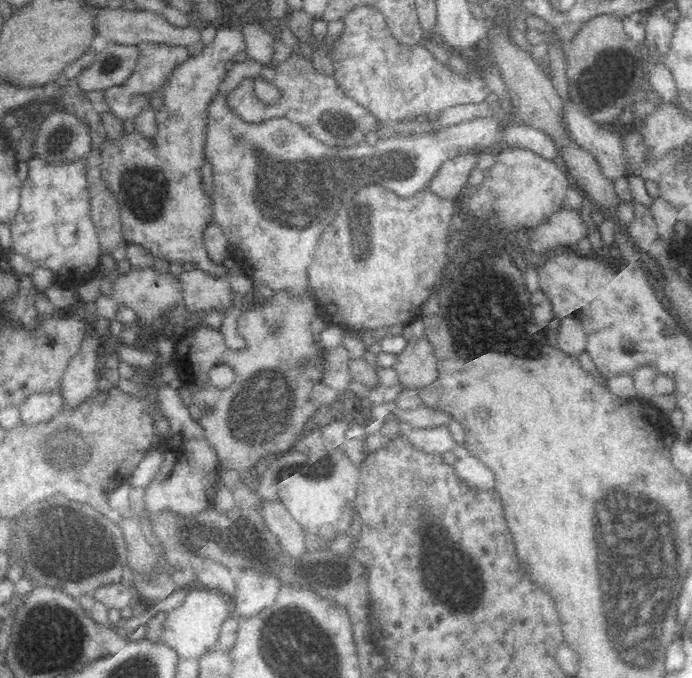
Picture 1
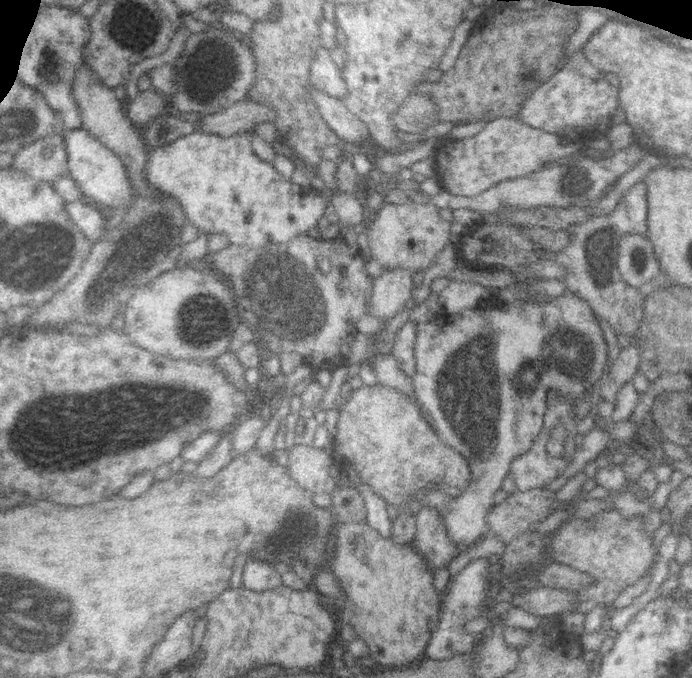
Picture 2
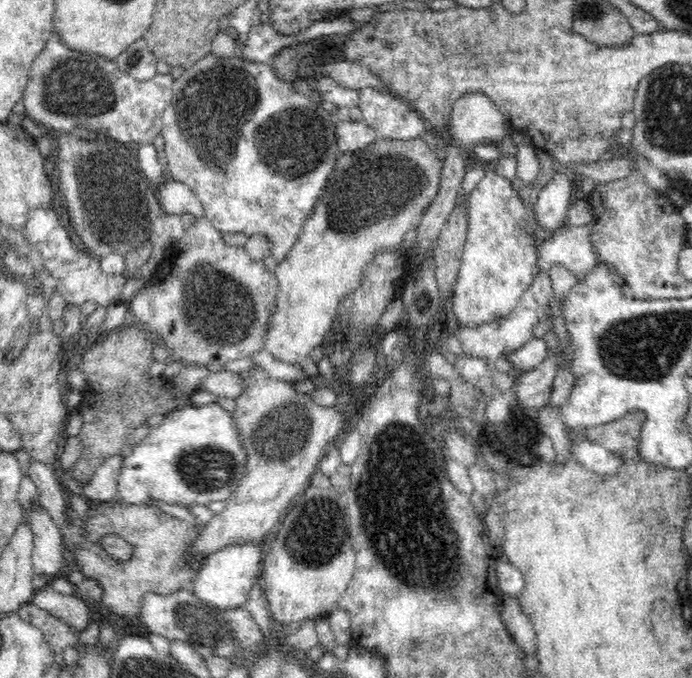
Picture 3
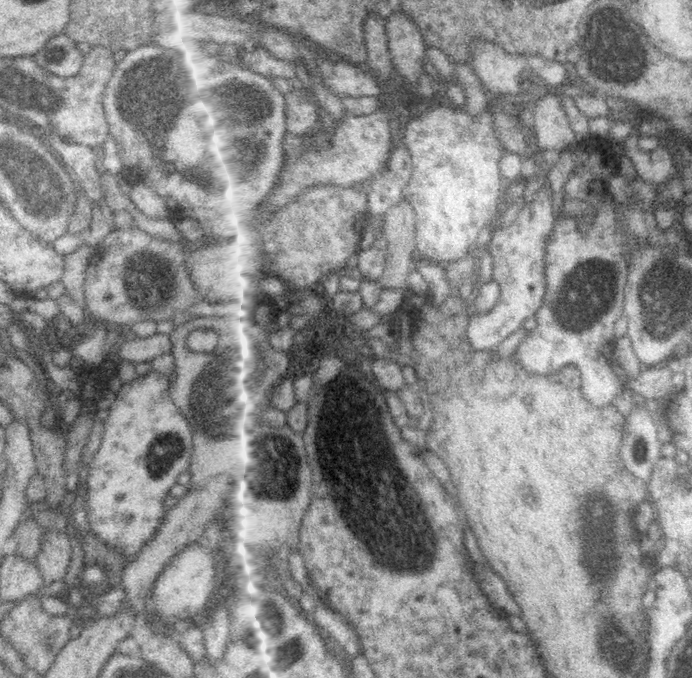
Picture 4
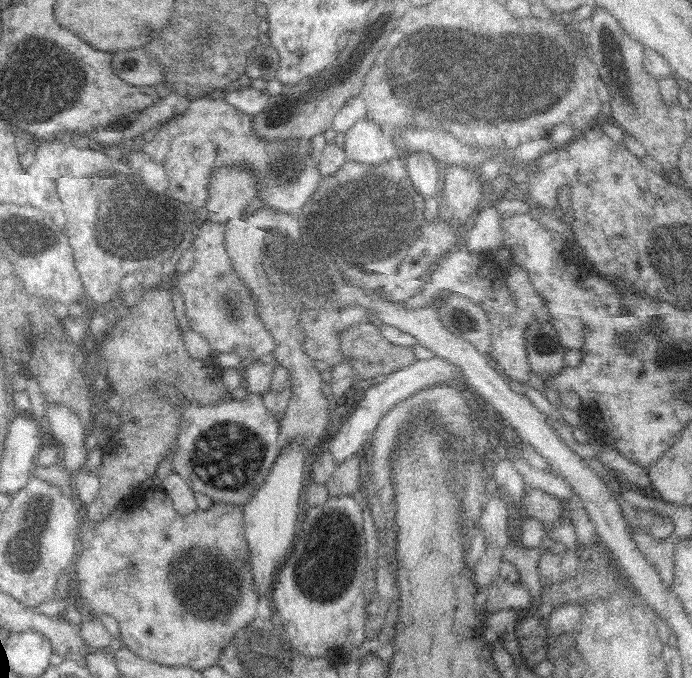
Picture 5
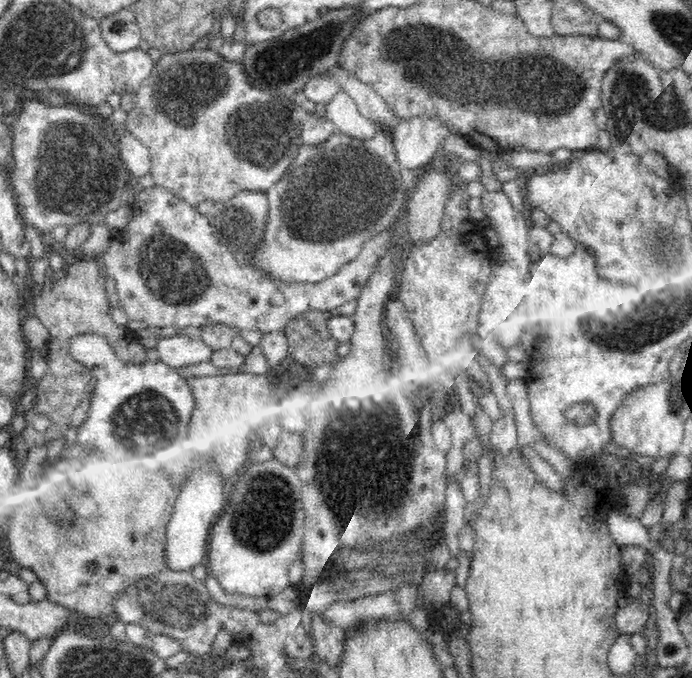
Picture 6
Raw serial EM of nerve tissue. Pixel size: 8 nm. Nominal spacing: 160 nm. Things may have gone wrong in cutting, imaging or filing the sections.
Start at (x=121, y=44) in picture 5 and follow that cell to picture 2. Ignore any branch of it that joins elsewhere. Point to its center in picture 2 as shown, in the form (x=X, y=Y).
(x=691, y=229)

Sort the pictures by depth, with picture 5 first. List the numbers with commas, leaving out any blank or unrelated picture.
5, 6, 3, 4, 2, 1

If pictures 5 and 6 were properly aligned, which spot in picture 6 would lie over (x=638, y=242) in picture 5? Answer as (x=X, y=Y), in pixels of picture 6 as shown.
(x=618, y=231)

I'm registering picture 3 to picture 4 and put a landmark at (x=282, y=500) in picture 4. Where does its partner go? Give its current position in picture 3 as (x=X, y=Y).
(x=322, y=547)

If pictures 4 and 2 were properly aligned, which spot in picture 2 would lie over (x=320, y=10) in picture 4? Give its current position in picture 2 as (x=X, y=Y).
(x=568, y=532)

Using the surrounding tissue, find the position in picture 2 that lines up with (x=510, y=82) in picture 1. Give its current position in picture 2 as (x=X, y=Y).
(x=501, y=650)

